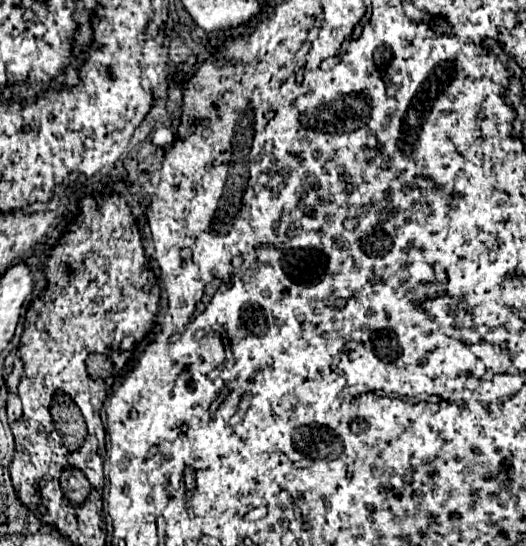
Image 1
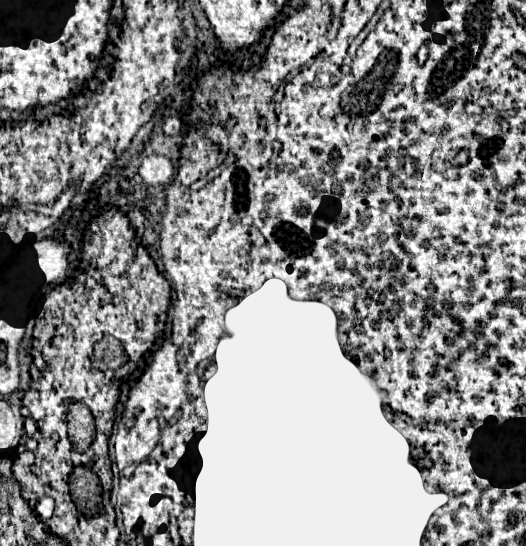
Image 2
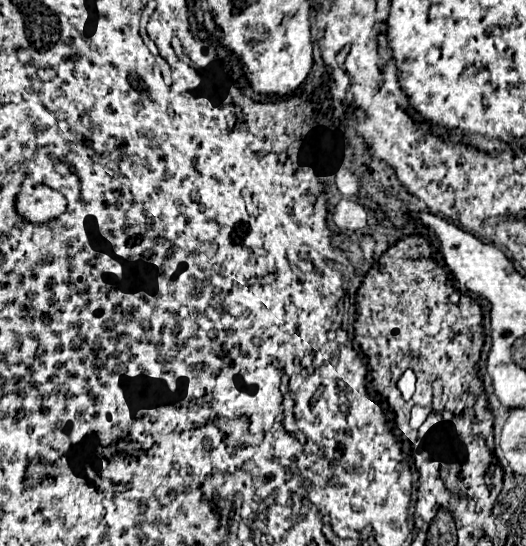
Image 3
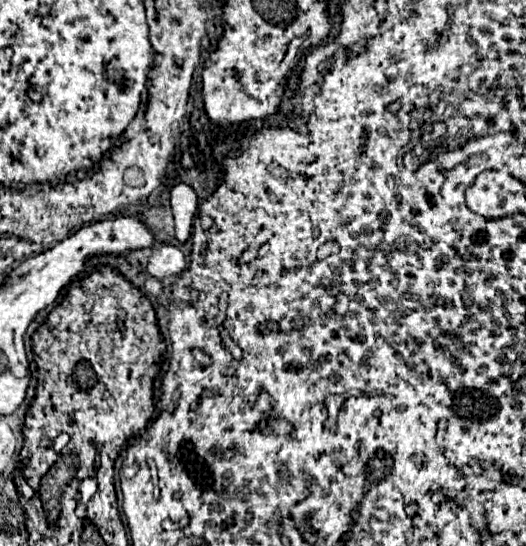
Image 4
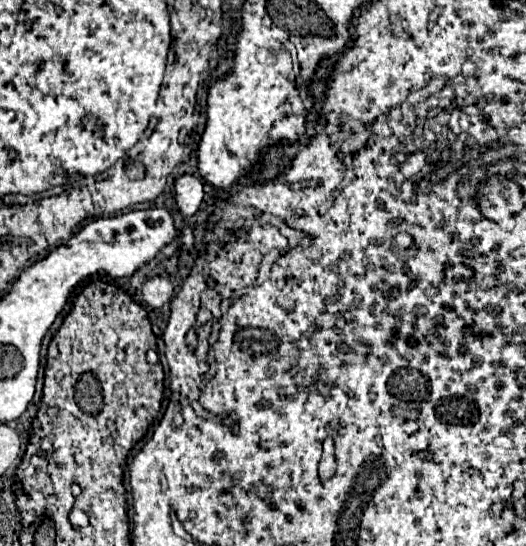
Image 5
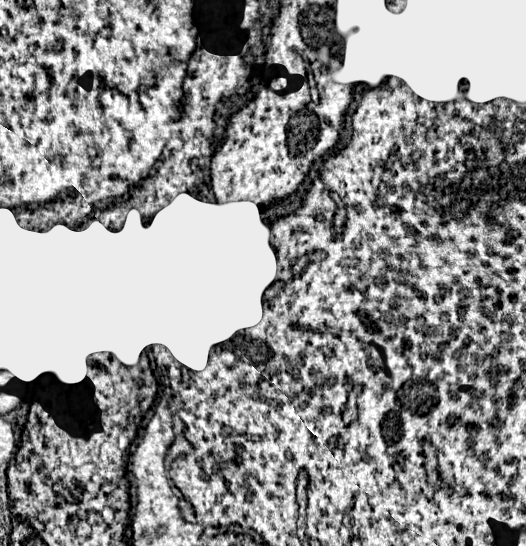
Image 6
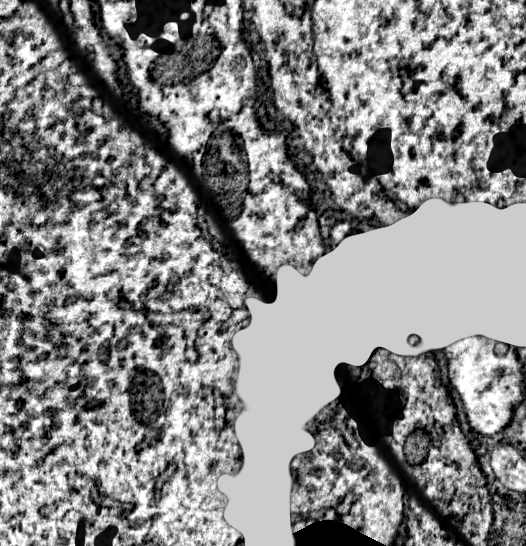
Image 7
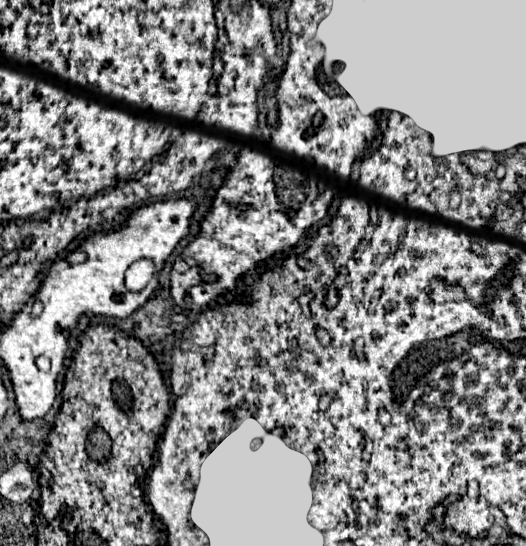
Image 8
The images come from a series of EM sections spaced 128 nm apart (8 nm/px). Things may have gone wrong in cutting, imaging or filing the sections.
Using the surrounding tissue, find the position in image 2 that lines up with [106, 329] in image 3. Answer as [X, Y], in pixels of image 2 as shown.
[430, 333]

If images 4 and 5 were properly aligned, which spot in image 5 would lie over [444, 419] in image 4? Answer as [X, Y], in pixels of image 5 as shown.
[443, 423]

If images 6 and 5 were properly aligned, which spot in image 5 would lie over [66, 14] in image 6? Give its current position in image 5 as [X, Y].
[63, 11]

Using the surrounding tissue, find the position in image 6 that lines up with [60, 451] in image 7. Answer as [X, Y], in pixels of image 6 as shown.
[471, 477]

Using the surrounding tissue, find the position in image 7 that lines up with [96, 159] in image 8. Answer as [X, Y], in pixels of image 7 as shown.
[420, 186]

